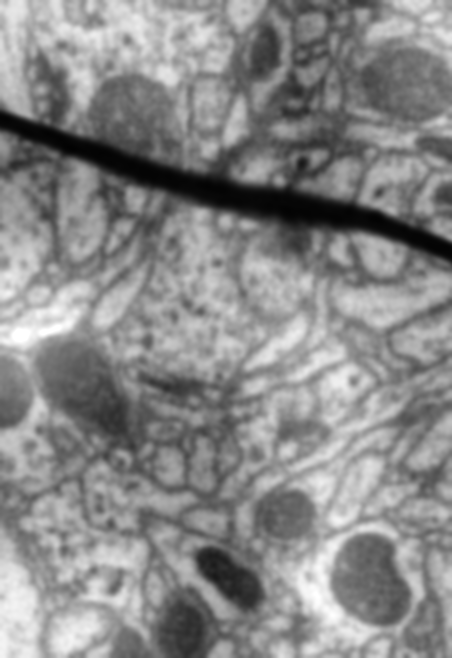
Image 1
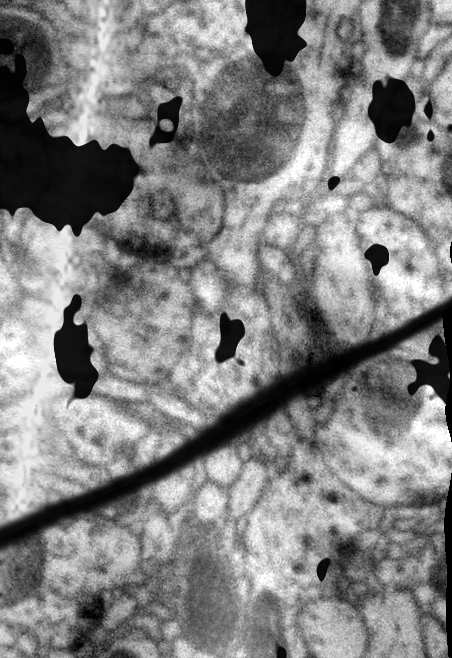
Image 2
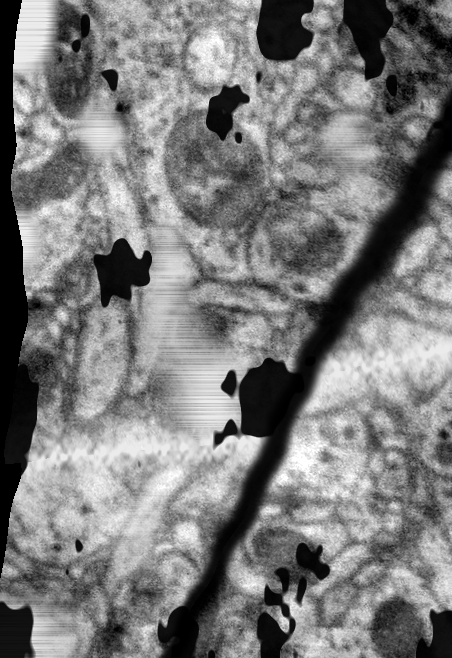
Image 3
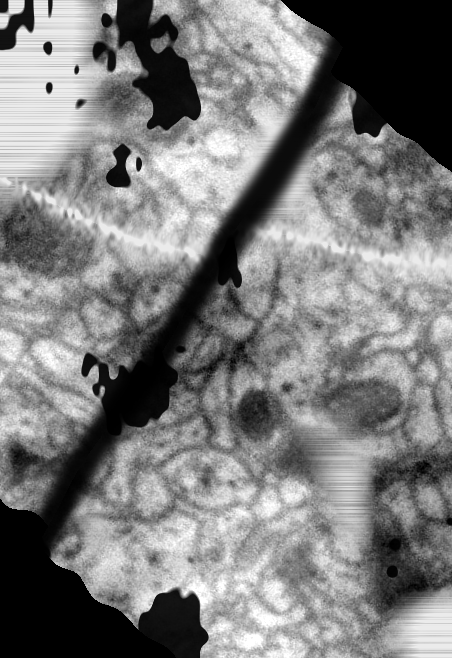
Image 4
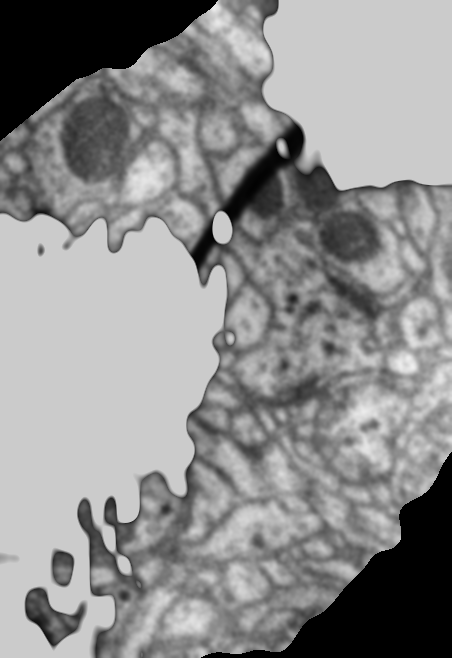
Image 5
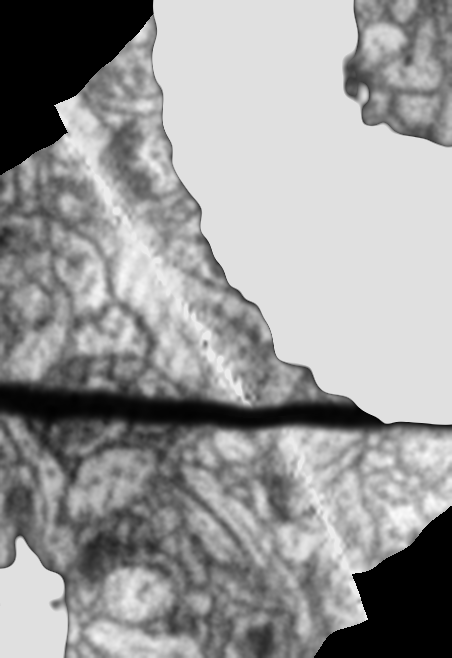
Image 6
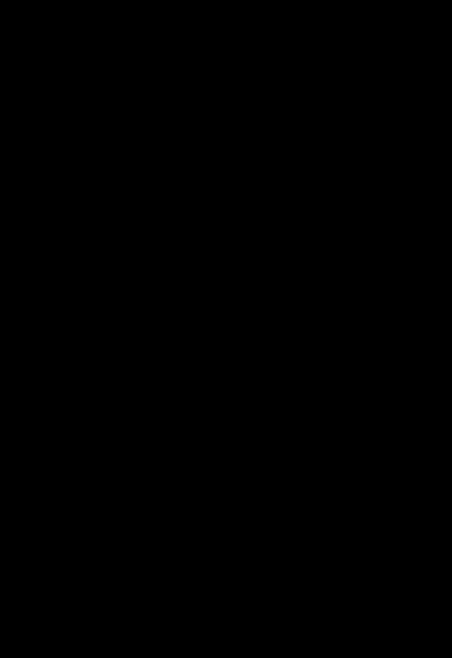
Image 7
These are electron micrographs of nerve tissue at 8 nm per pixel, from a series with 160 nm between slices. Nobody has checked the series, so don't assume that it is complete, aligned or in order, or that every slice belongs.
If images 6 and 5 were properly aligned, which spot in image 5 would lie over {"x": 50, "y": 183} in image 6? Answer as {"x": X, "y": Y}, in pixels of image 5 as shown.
{"x": 338, "y": 560}

